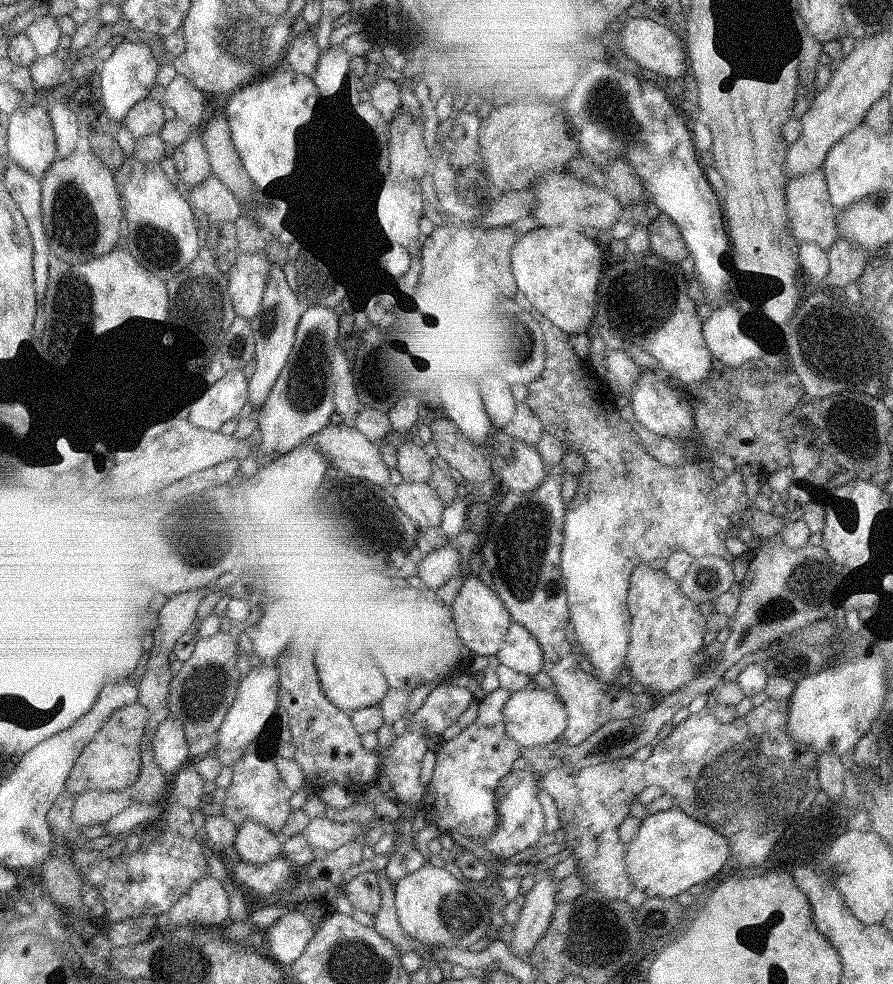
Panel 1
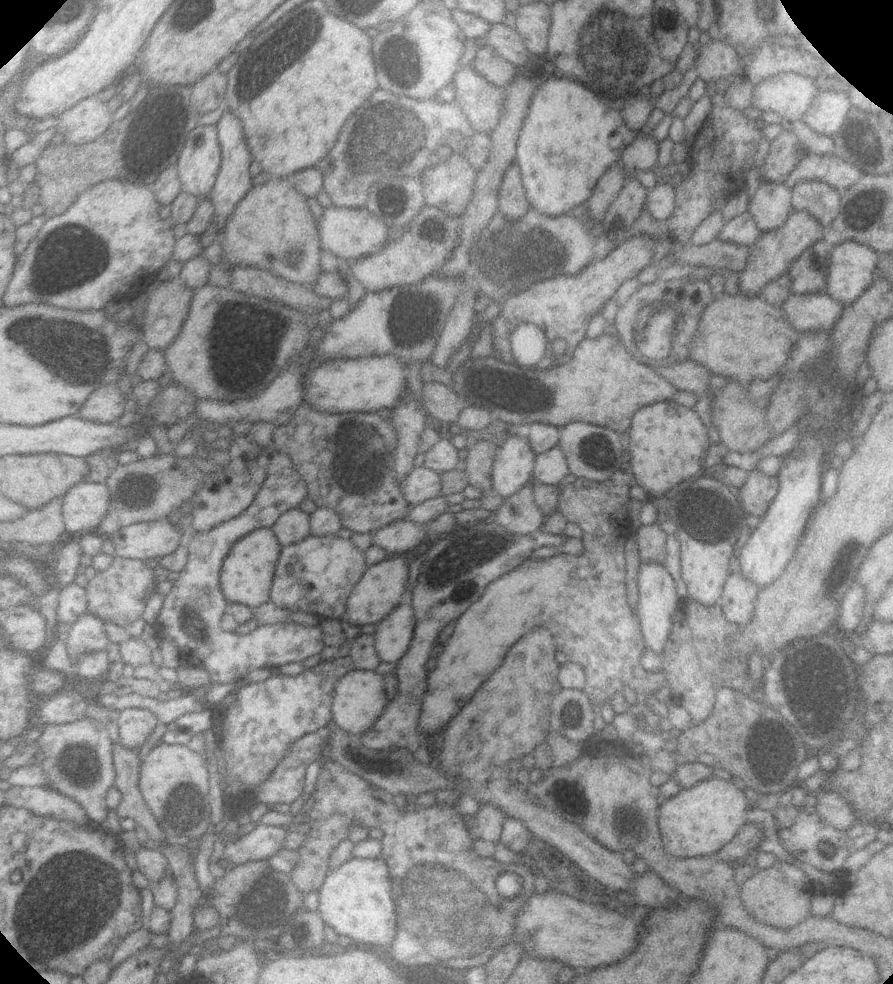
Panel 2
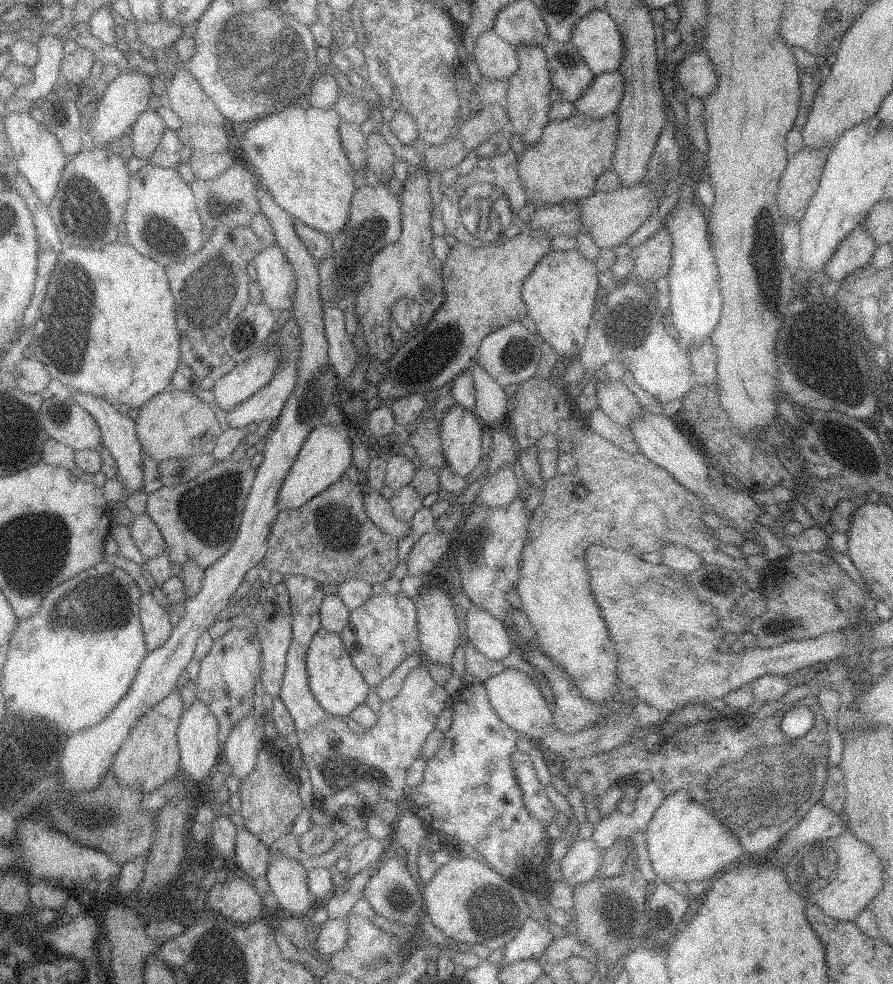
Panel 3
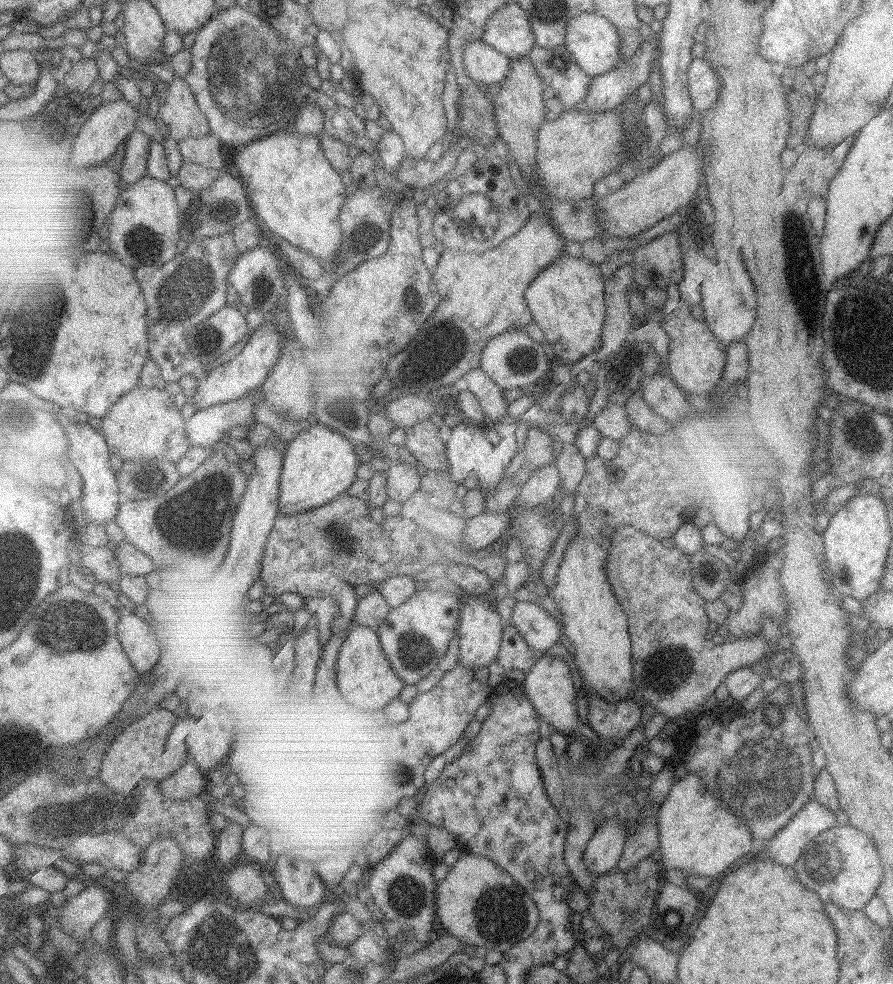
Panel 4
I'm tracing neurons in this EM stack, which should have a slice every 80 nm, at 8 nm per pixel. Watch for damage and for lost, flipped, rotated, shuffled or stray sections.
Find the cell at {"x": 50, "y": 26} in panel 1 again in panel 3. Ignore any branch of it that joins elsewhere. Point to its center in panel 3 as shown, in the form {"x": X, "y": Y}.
{"x": 53, "y": 49}

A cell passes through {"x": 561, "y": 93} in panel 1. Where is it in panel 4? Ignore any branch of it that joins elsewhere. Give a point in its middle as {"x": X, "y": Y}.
{"x": 604, "y": 92}

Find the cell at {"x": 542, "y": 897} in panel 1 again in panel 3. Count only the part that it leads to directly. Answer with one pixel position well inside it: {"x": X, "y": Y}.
{"x": 579, "y": 864}

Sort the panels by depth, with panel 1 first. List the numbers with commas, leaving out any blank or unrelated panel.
1, 2, 3, 4

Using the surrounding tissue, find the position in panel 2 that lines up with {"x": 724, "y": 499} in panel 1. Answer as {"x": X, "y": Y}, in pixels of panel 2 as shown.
{"x": 635, "y": 678}

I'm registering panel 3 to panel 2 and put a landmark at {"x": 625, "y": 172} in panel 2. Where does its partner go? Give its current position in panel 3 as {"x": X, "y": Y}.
{"x": 356, "y": 131}

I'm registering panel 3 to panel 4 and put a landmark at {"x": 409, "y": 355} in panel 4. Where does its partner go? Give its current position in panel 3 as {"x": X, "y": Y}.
{"x": 418, "y": 347}

